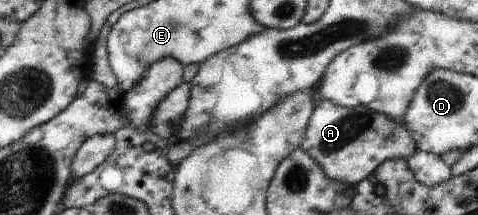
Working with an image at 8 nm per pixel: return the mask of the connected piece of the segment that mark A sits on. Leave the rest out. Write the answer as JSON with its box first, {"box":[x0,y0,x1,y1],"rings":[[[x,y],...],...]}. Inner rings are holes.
{"box":[301,99,416,186],"rings":[[[324,99],[318,100],[315,110],[311,113],[305,132],[305,140],[303,140],[301,148],[323,168],[323,172],[331,180],[346,182],[354,186],[359,184],[361,180],[365,180],[365,178],[374,174],[375,169],[385,160],[408,159],[416,150],[415,143],[404,124],[399,124],[393,118],[373,112],[361,105],[345,108],[333,104],[331,100]]]}

